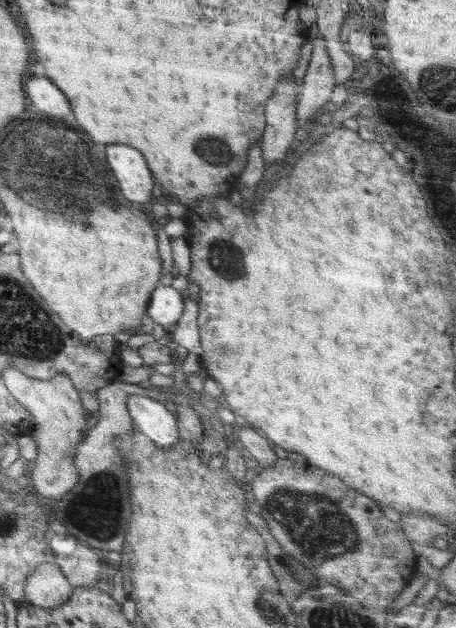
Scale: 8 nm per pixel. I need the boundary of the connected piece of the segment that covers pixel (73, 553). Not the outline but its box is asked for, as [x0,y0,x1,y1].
[53,545,101,587]

